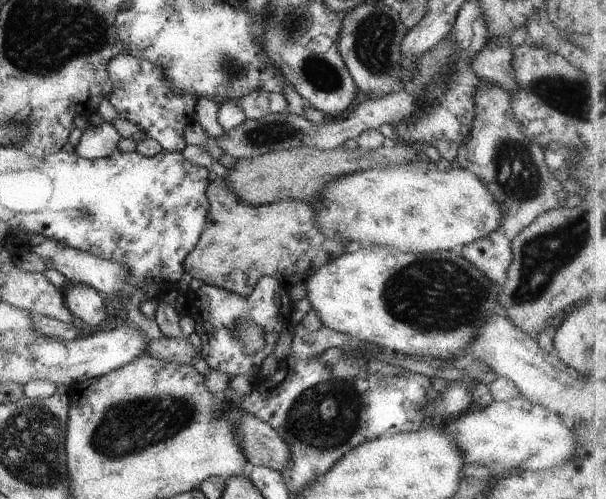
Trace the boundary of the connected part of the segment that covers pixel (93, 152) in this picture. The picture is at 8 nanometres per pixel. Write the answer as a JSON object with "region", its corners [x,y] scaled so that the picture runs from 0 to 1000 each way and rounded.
{"region":[[[162,224],[144,230],[145,253],[135,261],[132,281],[124,293],[124,307],[145,321],[167,319],[185,311],[200,267]]]}

